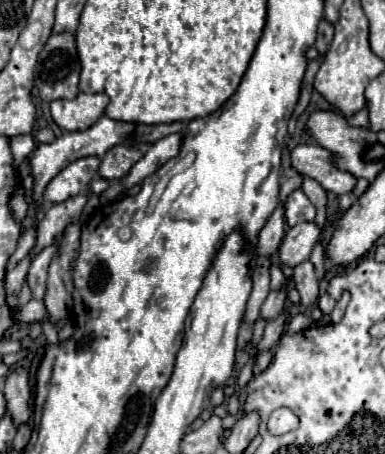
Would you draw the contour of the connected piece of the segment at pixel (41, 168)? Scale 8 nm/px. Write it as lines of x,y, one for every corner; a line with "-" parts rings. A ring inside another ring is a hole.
101,117
95,125
91,125
89,129
85,131
71,131
71,133
63,133
61,137
57,137
53,143
39,143
35,153
31,155
31,177
33,177
33,193
37,193
37,201
41,199
43,195
43,189
45,185
61,171
65,169
69,163
73,163
75,159
81,159
81,157
89,157
89,155
95,155
95,157
103,157
107,153
107,149
111,149
113,145
117,143
123,143
129,133
133,131
133,125
131,123
121,123
121,121
113,121
109,117

